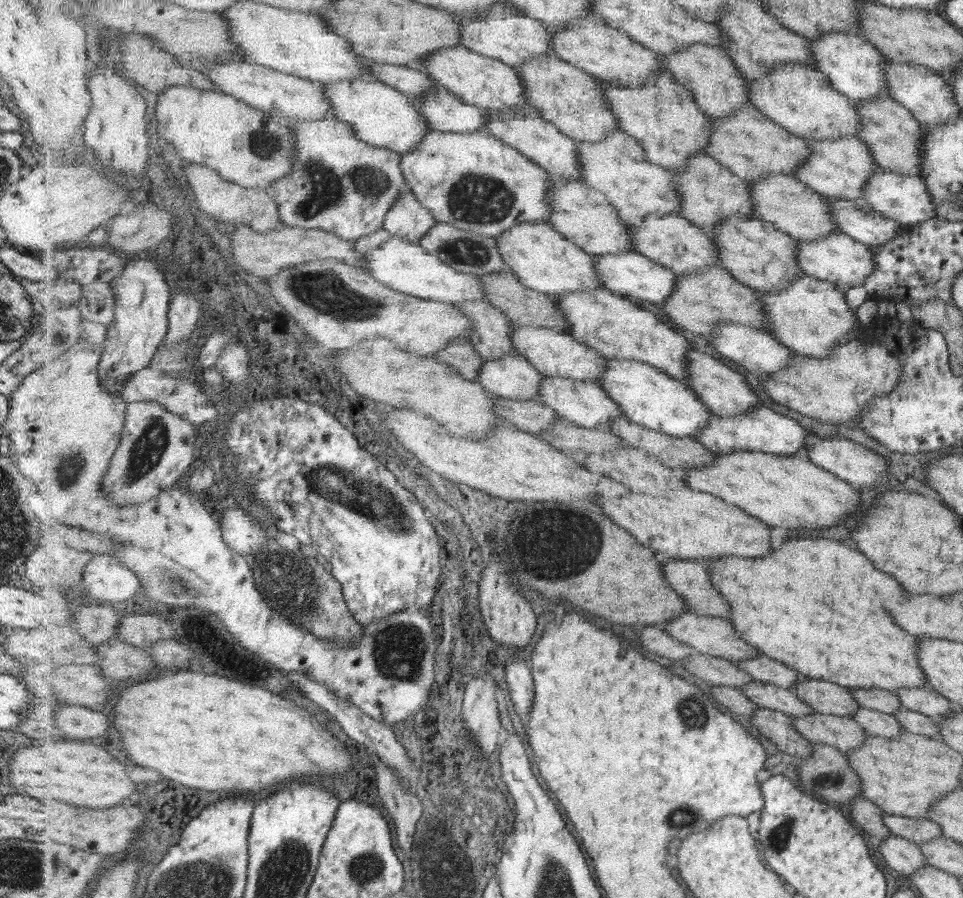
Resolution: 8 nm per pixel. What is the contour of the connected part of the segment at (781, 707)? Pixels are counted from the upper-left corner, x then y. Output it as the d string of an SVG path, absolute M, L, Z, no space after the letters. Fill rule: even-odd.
M756 679L746 686L739 686L738 689L753 702L767 709L786 712L793 717L807 716L813 713L810 704L805 704L793 689L778 687Z

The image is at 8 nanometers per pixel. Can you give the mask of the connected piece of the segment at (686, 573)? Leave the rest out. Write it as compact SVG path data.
M669 562L666 579L685 600L690 610L700 615L728 618L730 602L709 580L709 568L703 562Z

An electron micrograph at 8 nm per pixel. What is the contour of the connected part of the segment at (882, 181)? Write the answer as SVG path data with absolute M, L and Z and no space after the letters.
M877 168L877 171L864 188L864 200L870 204L873 210L882 212L887 215L887 218L893 219L903 226L935 218L936 210L932 198L921 177L897 174L883 168Z

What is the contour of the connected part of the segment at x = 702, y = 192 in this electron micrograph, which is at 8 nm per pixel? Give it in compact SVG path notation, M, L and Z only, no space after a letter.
M705 153L690 158L681 169L675 171L678 189L682 196L681 216L704 229L711 230L722 224L724 218L741 214L754 218L754 200L750 181L742 179L717 160Z

